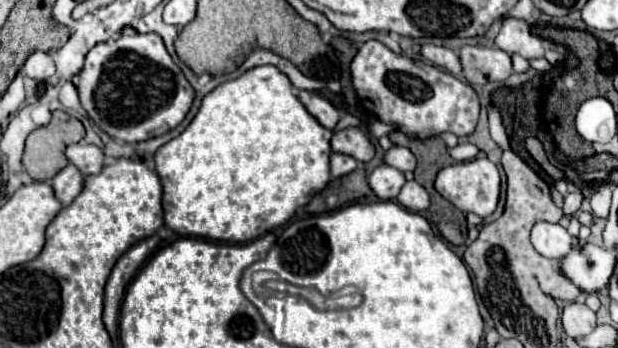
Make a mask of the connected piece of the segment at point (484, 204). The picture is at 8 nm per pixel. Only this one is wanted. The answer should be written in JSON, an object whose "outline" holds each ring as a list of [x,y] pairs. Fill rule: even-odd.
{"outline":[[[475,158],[475,160],[469,160],[469,162],[457,162],[453,166],[443,168],[437,174],[435,188],[445,200],[449,200],[461,212],[473,212],[473,214],[485,218],[485,216],[493,214],[495,208],[497,208],[497,200],[499,200],[499,170],[487,158]]]}

